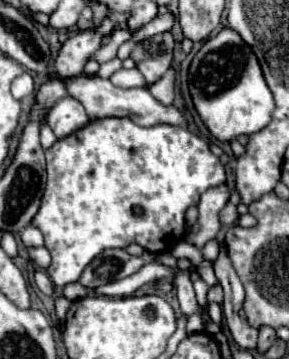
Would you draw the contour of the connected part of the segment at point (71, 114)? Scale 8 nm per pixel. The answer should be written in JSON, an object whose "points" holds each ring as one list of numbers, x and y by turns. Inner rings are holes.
{"points":[[69,95,59,99,47,115,47,125,53,129,53,133,59,139,85,127,87,123,89,123,89,117,87,117,83,105,75,97,69,97]]}

